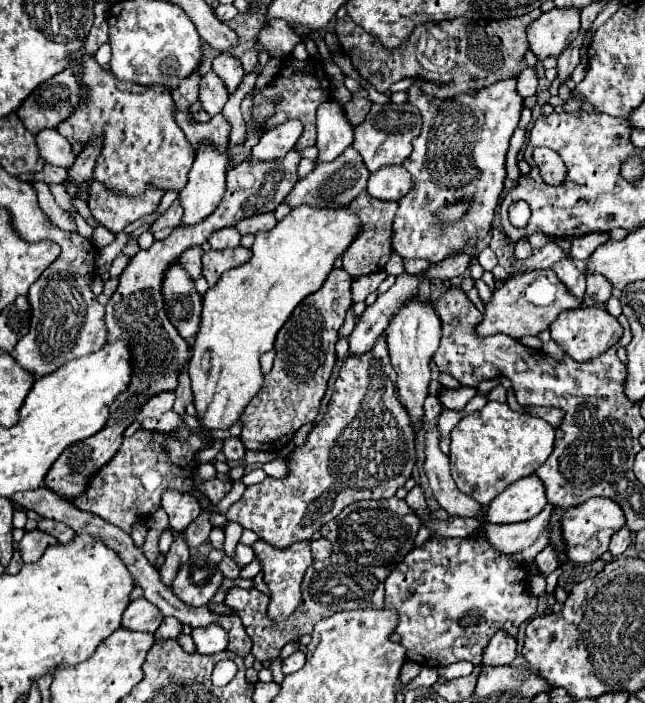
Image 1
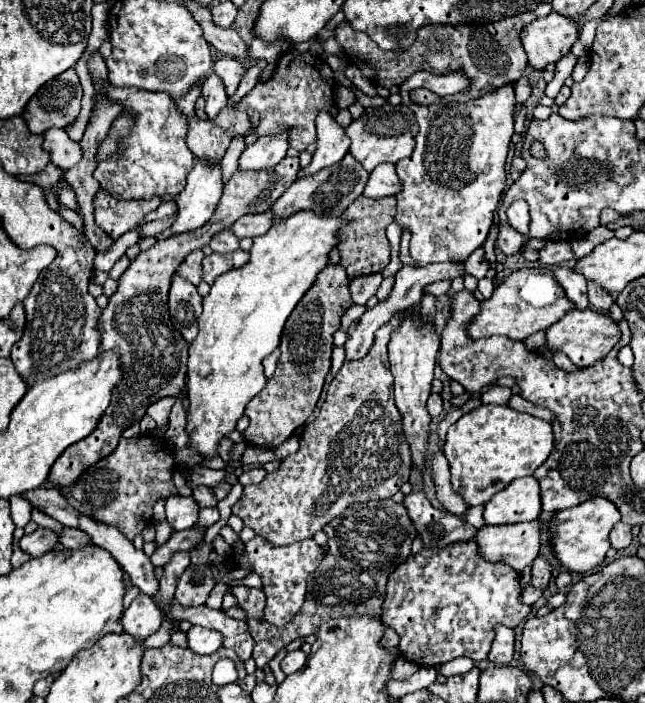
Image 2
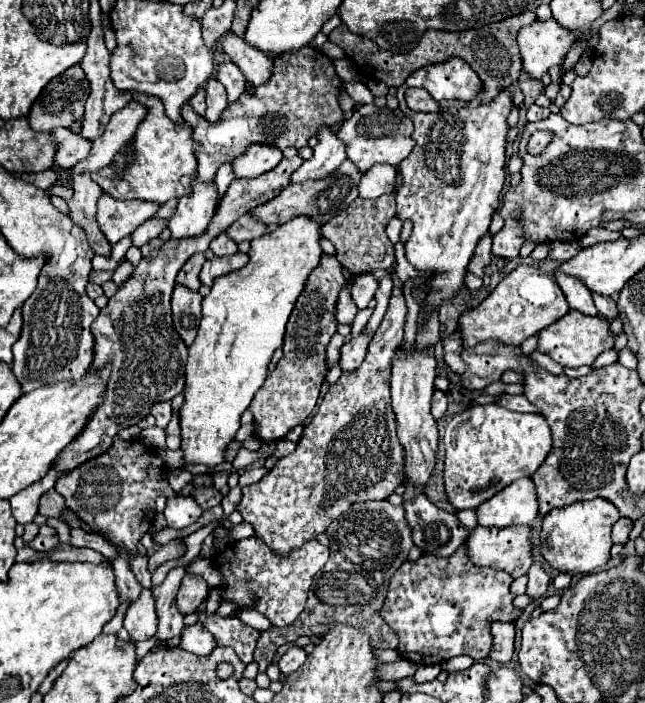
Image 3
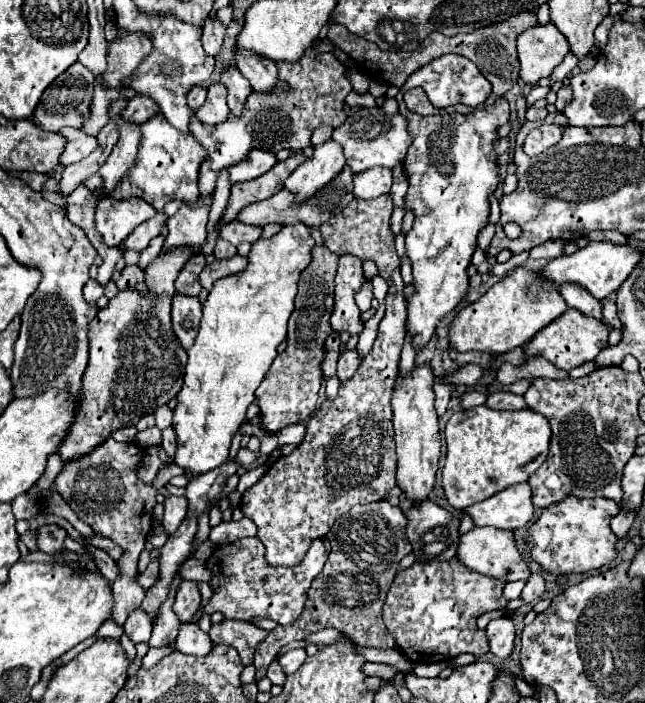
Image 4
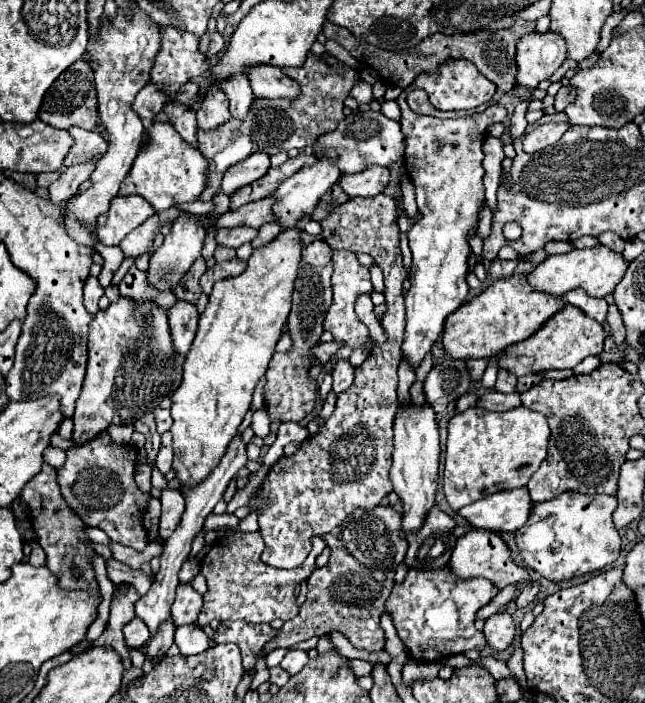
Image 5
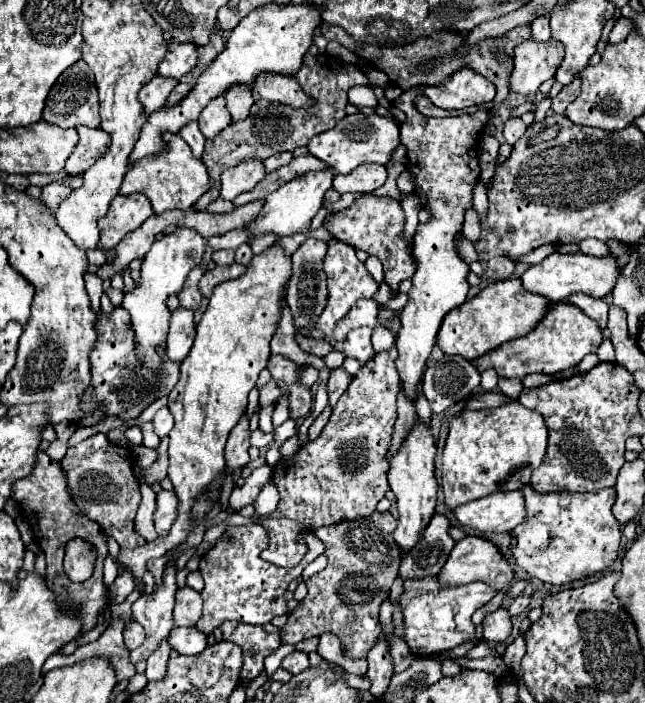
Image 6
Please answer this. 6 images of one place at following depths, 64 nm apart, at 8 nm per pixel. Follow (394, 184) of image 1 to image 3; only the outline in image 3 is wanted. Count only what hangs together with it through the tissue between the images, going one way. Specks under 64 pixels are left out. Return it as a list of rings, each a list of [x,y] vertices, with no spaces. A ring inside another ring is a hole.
[[[380,164],[362,174],[358,192],[362,198],[378,198],[382,194],[390,194],[396,182],[396,168],[390,164]]]

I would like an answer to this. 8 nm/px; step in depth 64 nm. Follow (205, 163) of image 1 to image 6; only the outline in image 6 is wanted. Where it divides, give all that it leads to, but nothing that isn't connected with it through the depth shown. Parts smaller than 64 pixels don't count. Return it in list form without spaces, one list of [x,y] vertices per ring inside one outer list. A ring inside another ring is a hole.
[[[178,228],[174,234],[164,236],[162,240],[156,240],[150,248],[150,252],[144,256],[142,268],[140,268],[140,280],[134,290],[124,292],[122,308],[132,318],[132,330],[136,340],[136,354],[142,360],[142,366],[146,366],[152,372],[162,370],[162,356],[158,348],[166,348],[166,334],[170,326],[170,310],[166,306],[170,296],[178,296],[188,272],[196,266],[200,266],[202,256],[206,250],[206,240],[190,230],[190,228]]]

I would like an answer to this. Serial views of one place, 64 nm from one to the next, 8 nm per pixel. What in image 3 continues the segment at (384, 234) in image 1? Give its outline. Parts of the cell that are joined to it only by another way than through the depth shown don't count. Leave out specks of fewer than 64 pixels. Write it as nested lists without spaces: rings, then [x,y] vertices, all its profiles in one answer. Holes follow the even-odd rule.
[[[384,194],[376,200],[356,198],[344,212],[322,226],[322,236],[328,238],[336,248],[336,258],[346,270],[354,274],[366,274],[370,268],[392,268],[394,266],[394,246],[386,236],[386,224],[396,214],[394,194]]]

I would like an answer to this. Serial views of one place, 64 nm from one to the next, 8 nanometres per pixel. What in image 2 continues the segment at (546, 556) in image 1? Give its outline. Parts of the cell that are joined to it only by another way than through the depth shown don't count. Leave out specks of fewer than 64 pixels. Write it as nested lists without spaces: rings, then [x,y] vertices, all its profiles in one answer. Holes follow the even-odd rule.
[[[536,558],[534,564],[532,564],[532,580],[530,580],[530,586],[532,588],[538,588],[538,590],[546,590],[548,588],[548,582],[550,582],[550,564],[544,560],[544,558]]]

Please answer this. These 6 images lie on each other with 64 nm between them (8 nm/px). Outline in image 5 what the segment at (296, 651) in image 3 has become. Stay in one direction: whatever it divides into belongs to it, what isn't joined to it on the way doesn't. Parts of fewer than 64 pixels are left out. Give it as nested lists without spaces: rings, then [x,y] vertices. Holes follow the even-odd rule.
[[[290,650],[280,662],[280,666],[290,674],[298,674],[306,664],[308,664],[308,654],[302,650]]]

